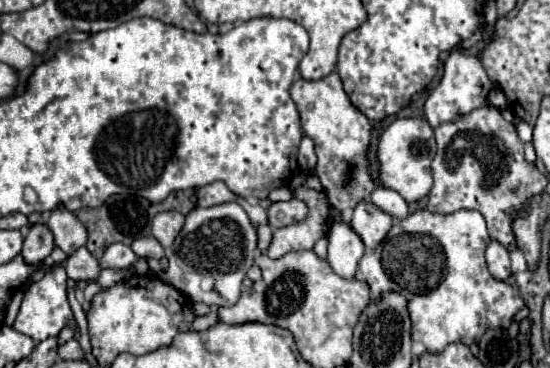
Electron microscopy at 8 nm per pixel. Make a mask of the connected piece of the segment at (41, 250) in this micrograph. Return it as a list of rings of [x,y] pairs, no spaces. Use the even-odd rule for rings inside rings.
[[[31,225],[25,241],[23,241],[23,259],[27,263],[37,263],[37,261],[43,261],[55,247],[55,241],[53,241],[53,233],[47,225]]]

